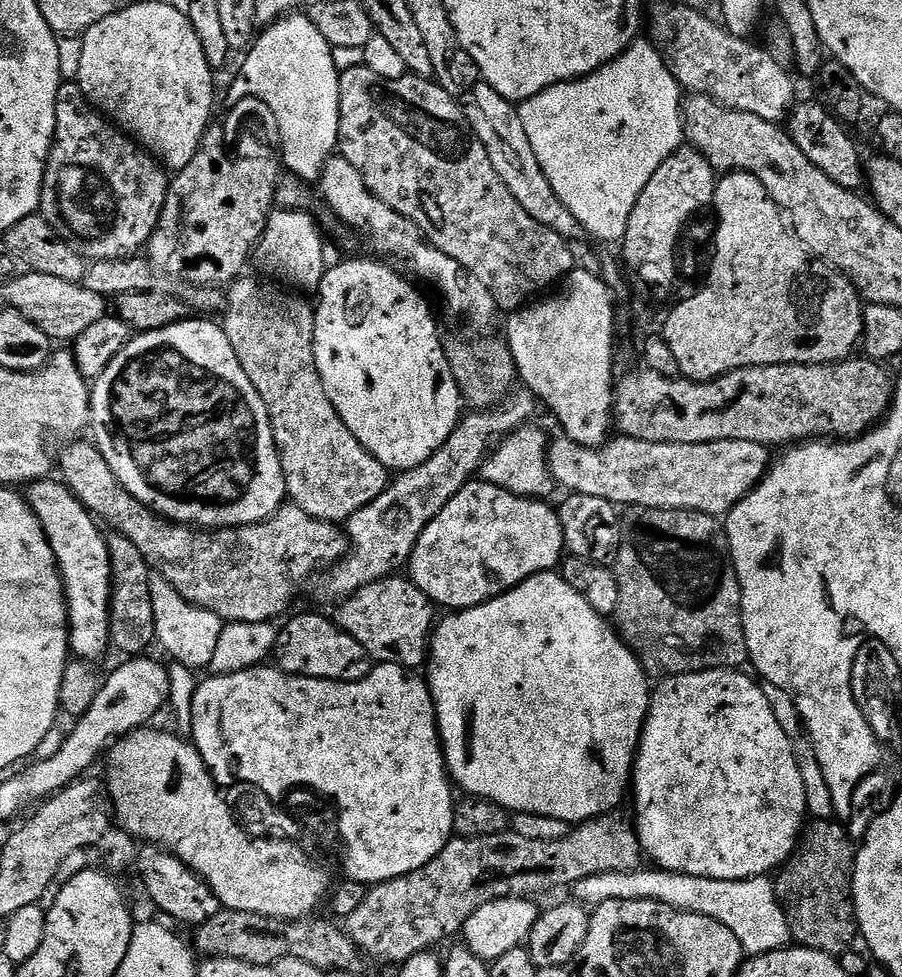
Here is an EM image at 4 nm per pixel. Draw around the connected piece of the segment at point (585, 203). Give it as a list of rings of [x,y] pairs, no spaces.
[[[647,43],[631,44],[617,60],[611,60],[594,74],[550,86],[519,105],[522,126],[526,126],[530,146],[534,146],[546,178],[550,178],[554,194],[566,202],[570,214],[596,240],[623,241],[636,200],[654,178],[654,170],[680,151],[686,140],[680,83],[668,69],[665,53],[655,43]]]

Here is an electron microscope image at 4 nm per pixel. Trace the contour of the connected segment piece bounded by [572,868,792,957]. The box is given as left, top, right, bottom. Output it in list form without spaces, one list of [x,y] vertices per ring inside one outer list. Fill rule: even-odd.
[[[637,869],[635,872],[607,872],[591,875],[572,886],[579,903],[596,907],[608,901],[660,901],[664,905],[702,914],[722,922],[741,942],[747,955],[760,956],[787,947],[792,940],[788,916],[777,898],[775,883],[765,876],[754,879],[724,880],[694,878],[664,869]]]

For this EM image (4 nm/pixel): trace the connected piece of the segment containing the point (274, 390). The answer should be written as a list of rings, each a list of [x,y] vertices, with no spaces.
[[[248,279],[237,280],[227,293],[226,307],[222,313],[224,333],[226,338],[230,338],[230,346],[234,346],[234,354],[238,354],[238,362],[242,362],[242,370],[246,370],[246,378],[254,382],[254,390],[258,390],[258,398],[262,398],[266,406],[282,462],[287,499],[306,510],[306,514],[339,525],[362,510],[362,506],[370,506],[370,502],[374,502],[374,498],[388,488],[389,469],[384,468],[374,454],[366,451],[358,438],[354,438],[354,434],[342,422],[338,410],[334,410],[326,394],[326,386],[322,386],[314,358],[316,314],[313,305],[299,300],[304,298],[275,283]]]

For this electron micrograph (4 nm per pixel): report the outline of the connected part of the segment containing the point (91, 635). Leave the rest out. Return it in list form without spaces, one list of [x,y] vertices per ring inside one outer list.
[[[59,479],[37,480],[29,483],[27,488],[27,502],[38,518],[60,568],[64,603],[68,606],[68,647],[71,655],[77,661],[95,662],[110,648],[108,609],[112,603],[112,563],[105,533],[100,533],[97,517]]]

